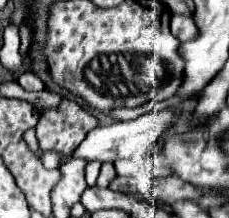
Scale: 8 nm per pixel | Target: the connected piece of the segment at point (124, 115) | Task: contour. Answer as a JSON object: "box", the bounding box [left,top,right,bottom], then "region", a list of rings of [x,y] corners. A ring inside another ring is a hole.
{"box":[109,105,149,121],"region":[[[143,105],[143,107],[137,107],[137,109],[115,109],[109,115],[115,117],[115,119],[119,119],[119,121],[129,121],[129,119],[137,119],[139,115],[143,115],[147,111],[149,111],[149,107]]]}

